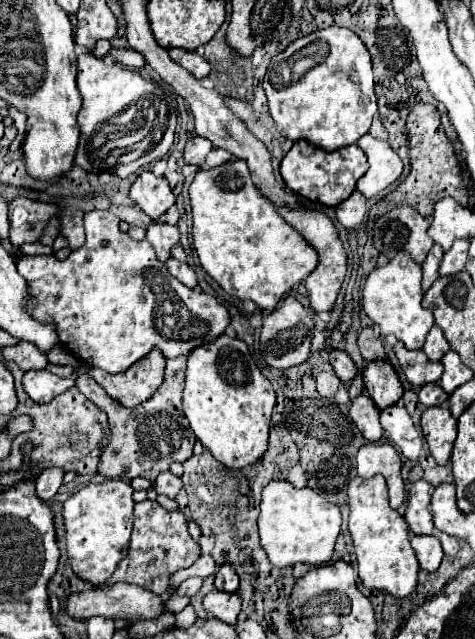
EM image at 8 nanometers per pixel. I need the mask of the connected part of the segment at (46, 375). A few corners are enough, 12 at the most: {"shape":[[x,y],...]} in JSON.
{"shape":[[27,370],[23,388],[35,402],[51,402],[75,384],[49,370]]}

